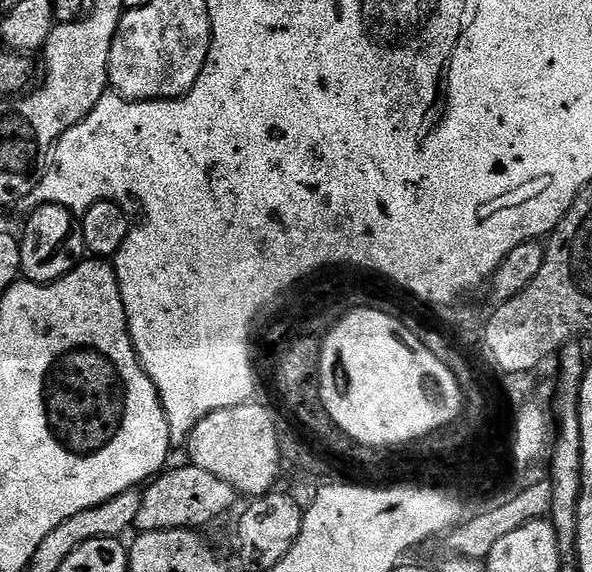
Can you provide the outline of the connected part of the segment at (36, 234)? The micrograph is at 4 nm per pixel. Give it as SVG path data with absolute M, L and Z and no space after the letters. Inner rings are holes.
M37 204L35 208L24 225L24 235L19 238L22 275L36 285L49 285L85 260L84 236L77 214L72 210L61 205Z

